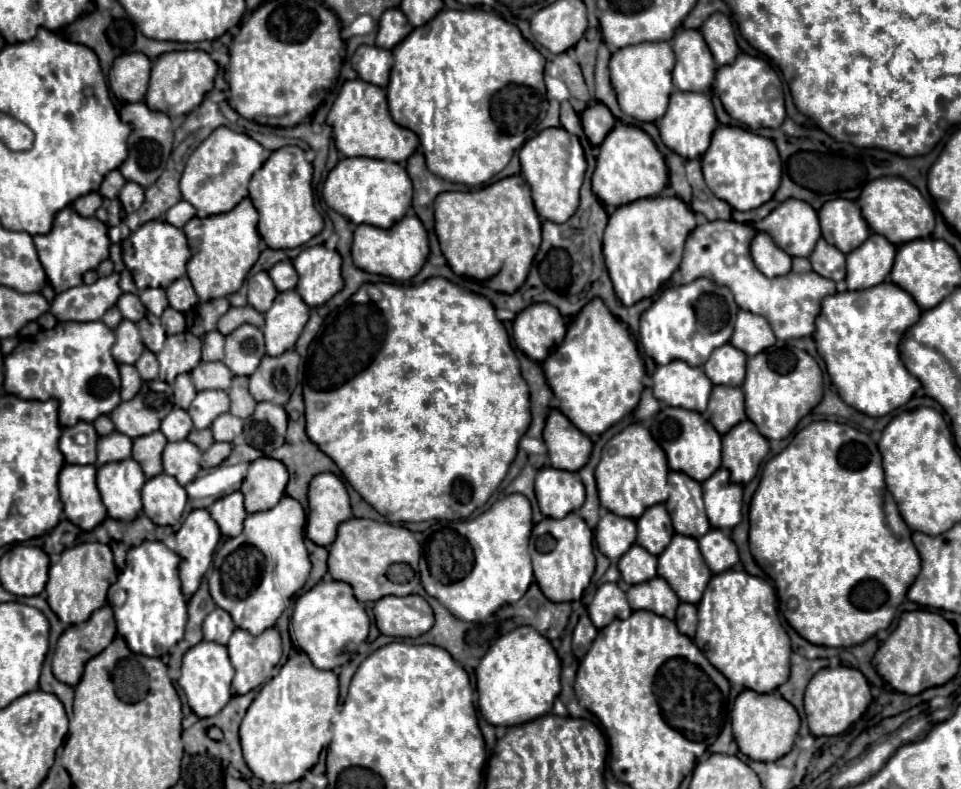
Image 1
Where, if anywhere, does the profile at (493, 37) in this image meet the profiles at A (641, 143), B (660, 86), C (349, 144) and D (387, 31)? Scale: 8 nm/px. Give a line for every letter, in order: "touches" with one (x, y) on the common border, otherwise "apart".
A: apart
B: apart
C: touches (397, 123)
D: touches (403, 38)

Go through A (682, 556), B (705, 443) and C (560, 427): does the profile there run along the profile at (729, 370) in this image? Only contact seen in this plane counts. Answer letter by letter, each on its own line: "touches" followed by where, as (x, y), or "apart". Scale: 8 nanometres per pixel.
A: apart
B: apart
C: apart

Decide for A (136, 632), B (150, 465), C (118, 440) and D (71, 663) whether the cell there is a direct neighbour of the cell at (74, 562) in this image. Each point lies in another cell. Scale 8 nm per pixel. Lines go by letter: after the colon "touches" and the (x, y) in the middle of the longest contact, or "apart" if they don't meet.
A: touches (115, 581)
B: apart
C: apart
D: touches (87, 618)

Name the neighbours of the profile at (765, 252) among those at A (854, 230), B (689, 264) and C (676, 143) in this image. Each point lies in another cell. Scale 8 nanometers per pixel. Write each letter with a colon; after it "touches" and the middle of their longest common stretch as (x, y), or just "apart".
A: apart
B: touches (755, 264)
C: apart

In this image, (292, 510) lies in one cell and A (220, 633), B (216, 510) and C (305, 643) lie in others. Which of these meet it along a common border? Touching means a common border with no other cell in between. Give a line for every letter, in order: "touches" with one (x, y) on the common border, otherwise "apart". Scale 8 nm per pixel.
A: touches (228, 613)
B: touches (240, 531)
C: touches (295, 596)

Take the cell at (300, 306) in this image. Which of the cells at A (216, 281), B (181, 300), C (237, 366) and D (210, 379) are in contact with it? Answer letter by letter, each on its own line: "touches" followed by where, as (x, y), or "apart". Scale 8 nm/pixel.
A: apart
B: apart
C: touches (264, 340)
D: apart

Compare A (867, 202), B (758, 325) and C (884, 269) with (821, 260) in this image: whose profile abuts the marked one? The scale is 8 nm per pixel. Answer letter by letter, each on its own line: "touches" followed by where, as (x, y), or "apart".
A: apart
B: apart
C: touches (845, 268)

